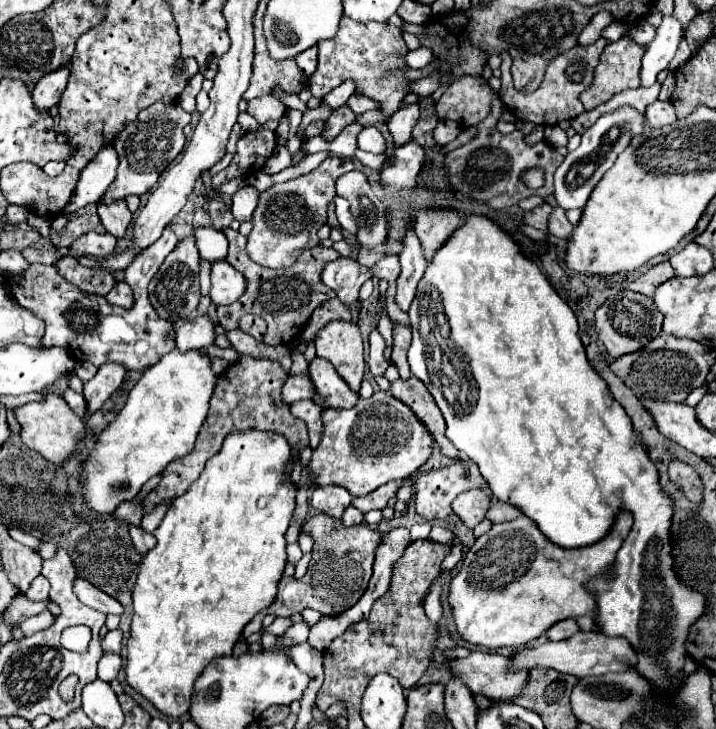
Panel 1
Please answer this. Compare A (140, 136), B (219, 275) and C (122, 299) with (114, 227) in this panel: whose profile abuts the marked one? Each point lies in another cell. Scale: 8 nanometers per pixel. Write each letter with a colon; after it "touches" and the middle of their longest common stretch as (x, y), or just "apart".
A: touches (111, 202)
B: apart
C: apart

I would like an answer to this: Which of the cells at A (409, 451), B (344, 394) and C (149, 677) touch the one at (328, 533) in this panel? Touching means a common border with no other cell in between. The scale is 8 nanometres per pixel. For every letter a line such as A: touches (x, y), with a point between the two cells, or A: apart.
A: apart
B: apart
C: touches (276, 592)

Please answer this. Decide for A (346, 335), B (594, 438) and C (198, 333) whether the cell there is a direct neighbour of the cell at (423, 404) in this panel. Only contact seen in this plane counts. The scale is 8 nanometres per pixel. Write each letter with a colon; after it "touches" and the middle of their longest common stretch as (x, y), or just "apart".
A: apart
B: touches (441, 414)
C: apart

